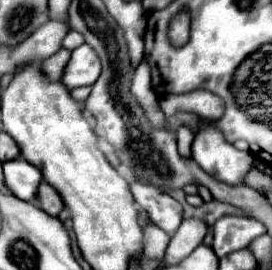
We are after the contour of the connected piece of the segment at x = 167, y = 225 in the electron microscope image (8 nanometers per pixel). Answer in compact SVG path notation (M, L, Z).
M131 183L131 193L137 205L149 215L149 219L159 225L169 235L181 225L181 205L161 189L145 183Z

